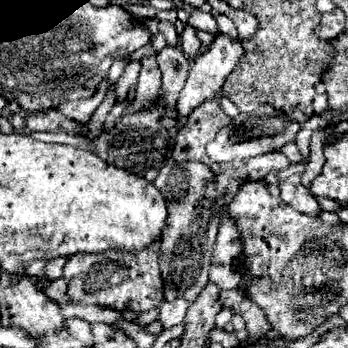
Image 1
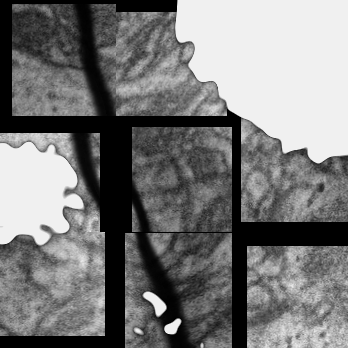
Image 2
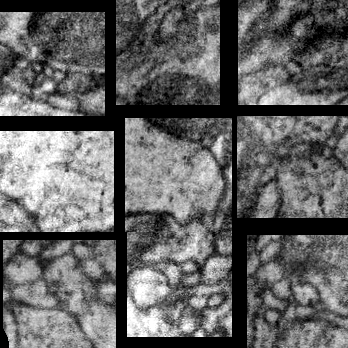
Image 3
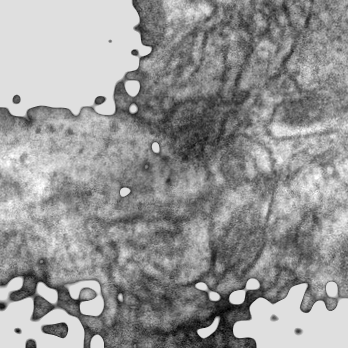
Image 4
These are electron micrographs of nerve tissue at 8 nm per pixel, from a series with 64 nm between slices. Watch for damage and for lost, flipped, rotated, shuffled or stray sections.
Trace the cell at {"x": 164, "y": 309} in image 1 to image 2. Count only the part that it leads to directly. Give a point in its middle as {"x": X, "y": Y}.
{"x": 192, "y": 265}

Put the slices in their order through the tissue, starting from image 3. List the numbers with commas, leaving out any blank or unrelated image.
3, 1, 4, 2

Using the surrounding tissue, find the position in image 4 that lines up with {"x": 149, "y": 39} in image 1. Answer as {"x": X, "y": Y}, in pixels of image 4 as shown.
{"x": 214, "y": 11}

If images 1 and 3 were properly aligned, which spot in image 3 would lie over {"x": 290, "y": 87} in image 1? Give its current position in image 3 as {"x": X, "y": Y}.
{"x": 347, "y": 47}

